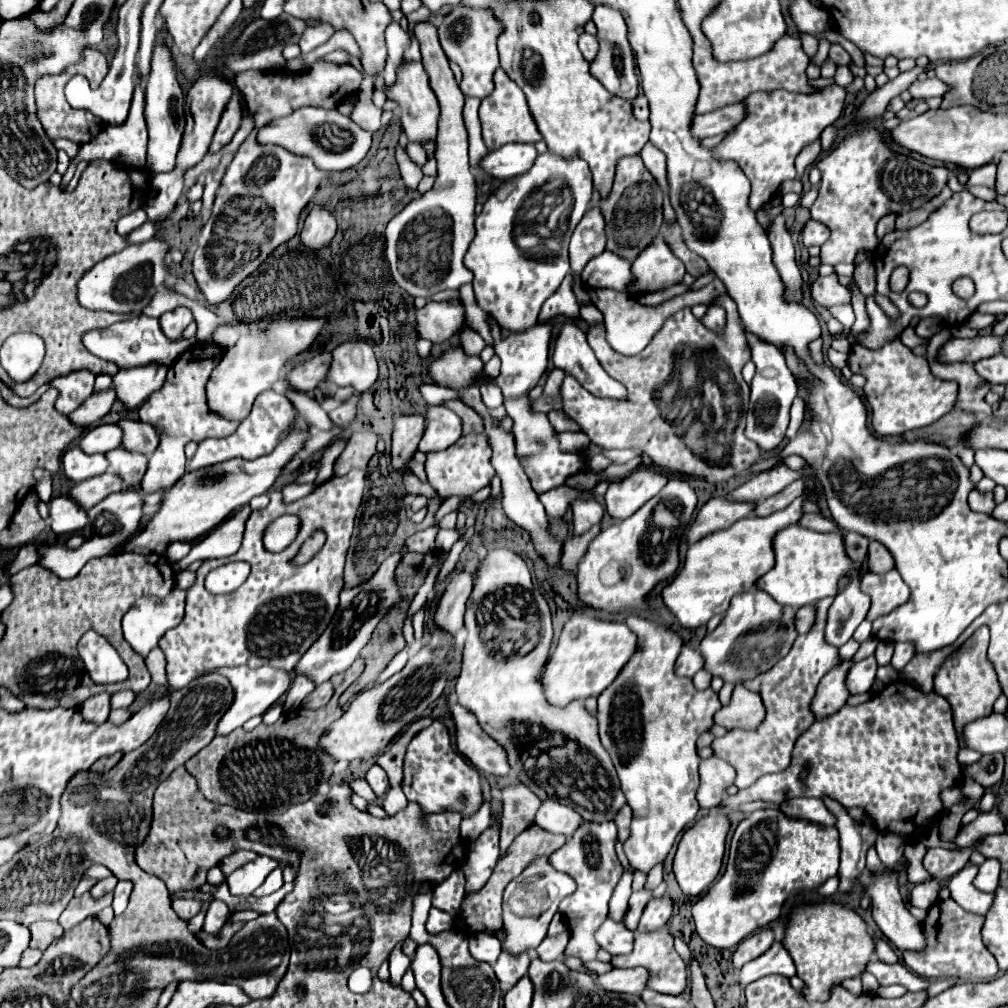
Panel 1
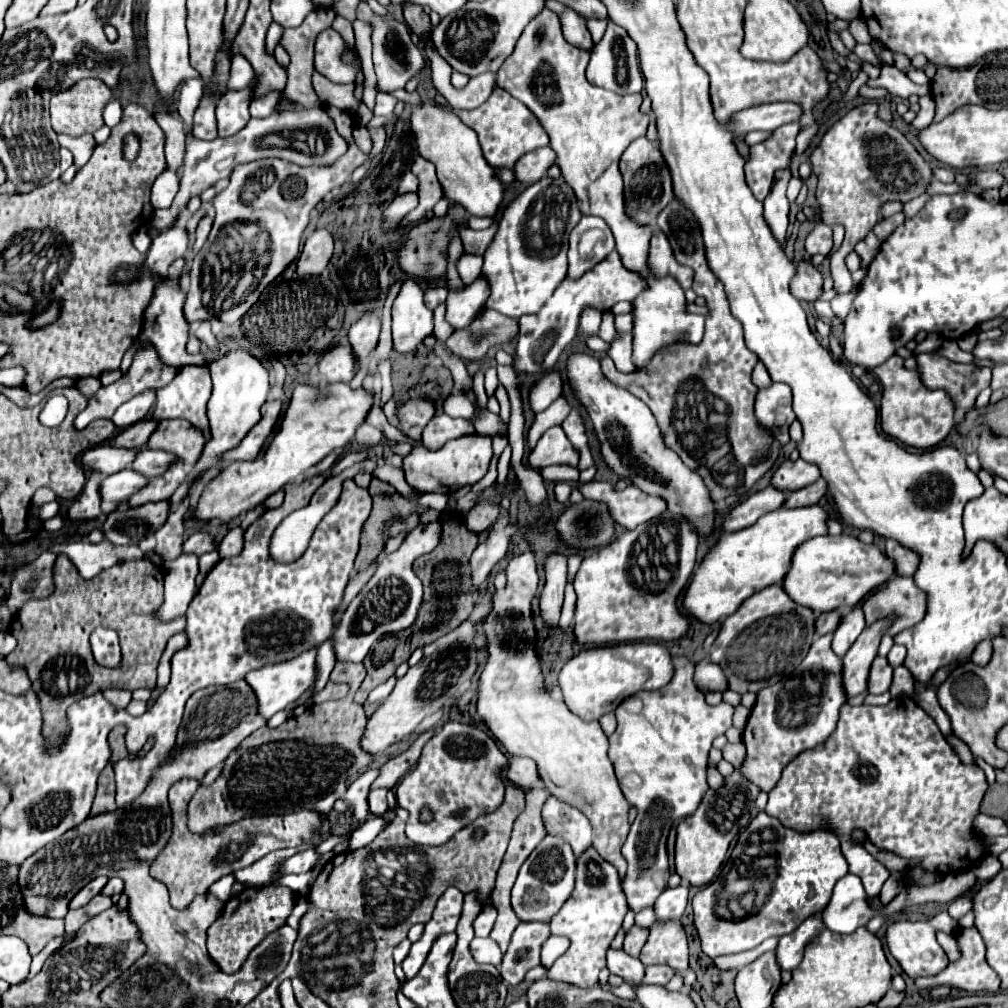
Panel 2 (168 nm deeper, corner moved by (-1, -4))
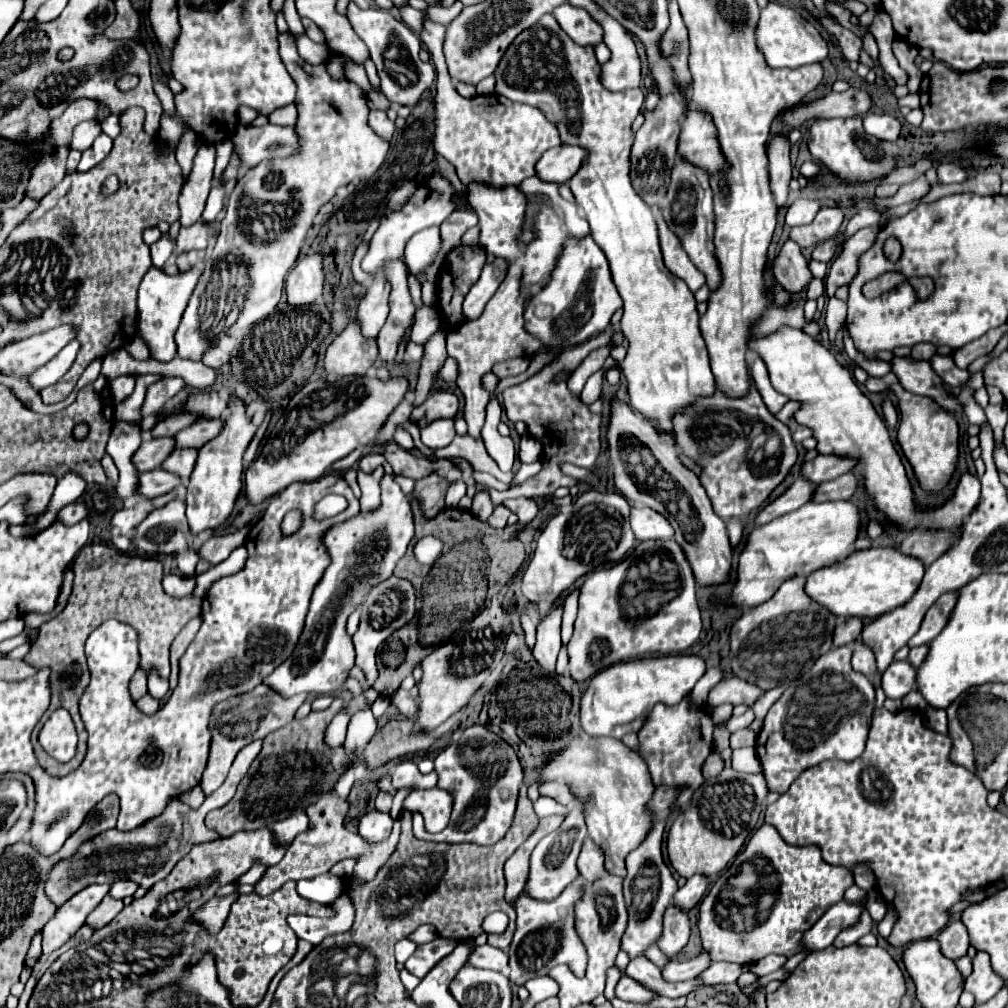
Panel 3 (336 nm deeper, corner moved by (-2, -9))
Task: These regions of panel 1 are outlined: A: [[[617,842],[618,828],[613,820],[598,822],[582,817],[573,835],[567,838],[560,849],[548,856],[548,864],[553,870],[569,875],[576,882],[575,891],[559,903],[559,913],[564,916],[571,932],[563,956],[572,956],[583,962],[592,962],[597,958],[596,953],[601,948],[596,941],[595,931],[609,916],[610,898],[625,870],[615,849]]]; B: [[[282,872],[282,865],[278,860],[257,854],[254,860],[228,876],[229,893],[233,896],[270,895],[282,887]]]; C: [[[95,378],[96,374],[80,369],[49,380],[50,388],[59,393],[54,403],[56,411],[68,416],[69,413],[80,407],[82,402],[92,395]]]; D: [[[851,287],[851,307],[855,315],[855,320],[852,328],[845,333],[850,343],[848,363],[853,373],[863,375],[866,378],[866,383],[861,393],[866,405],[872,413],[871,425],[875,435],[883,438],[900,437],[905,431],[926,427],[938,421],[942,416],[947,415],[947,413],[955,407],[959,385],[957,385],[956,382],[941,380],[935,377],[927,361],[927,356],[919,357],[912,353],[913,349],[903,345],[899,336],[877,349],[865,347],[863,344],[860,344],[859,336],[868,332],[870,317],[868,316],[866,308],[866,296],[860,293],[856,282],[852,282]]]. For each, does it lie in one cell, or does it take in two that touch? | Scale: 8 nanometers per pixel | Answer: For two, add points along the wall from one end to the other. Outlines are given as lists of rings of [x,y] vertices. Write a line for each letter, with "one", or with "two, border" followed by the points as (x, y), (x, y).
A: one
B: two, border (280, 865), (275, 867), (265, 877), (253, 891), (253, 894)
C: one
D: one

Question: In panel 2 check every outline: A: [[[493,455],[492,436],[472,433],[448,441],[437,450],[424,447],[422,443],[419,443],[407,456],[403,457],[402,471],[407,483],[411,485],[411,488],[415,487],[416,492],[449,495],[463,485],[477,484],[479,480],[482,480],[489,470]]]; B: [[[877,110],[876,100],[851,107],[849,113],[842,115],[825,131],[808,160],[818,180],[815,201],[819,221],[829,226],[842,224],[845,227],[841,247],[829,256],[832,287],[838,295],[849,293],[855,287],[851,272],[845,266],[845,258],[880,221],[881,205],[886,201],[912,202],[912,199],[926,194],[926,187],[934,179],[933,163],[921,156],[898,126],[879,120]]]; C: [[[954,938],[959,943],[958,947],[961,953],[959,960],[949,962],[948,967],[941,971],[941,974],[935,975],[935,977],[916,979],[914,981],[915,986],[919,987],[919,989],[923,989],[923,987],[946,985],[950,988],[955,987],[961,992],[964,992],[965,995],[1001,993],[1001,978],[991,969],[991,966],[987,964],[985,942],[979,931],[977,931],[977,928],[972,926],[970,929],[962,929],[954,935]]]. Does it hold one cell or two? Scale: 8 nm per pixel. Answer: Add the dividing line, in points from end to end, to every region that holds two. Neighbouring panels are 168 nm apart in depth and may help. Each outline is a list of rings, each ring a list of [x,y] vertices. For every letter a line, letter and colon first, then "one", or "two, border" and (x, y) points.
A: one
B: one
C: one

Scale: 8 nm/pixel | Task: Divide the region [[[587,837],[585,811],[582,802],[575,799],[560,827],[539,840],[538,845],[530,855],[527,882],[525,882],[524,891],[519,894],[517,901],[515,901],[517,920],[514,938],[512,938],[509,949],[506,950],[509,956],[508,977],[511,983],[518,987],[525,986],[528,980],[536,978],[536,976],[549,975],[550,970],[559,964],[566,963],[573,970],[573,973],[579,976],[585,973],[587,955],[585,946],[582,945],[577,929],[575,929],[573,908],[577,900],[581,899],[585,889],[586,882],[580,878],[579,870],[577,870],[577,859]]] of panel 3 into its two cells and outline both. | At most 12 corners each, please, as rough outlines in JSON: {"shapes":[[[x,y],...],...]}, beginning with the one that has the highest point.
{"shapes":[[[575,799],[560,827],[539,840],[524,886],[549,903],[580,878],[587,837]],[[579,878],[549,903],[515,901],[509,979],[520,987],[565,964],[585,973],[575,929]]]}

